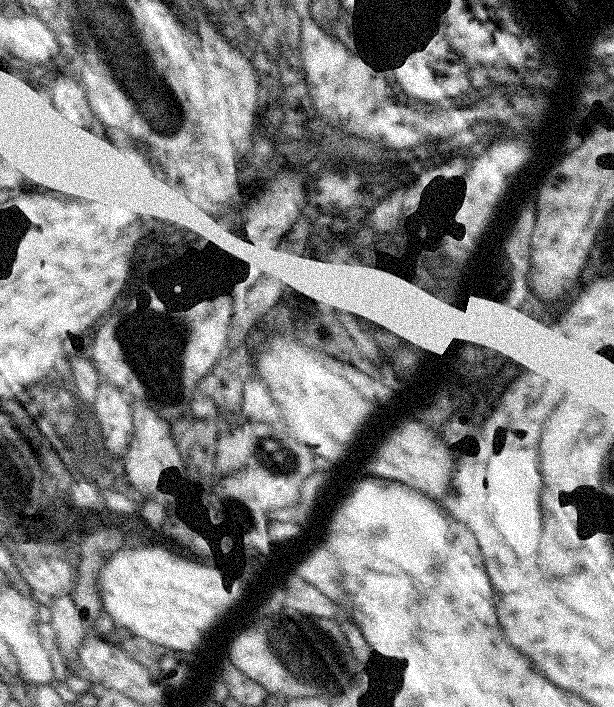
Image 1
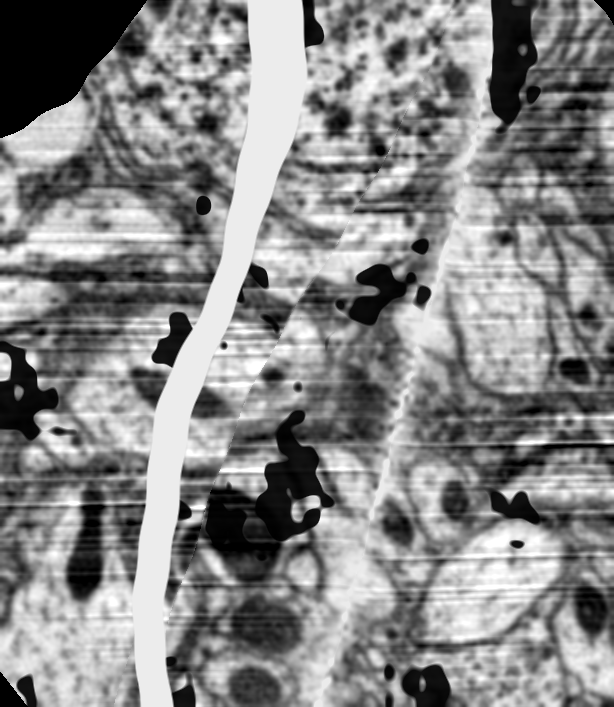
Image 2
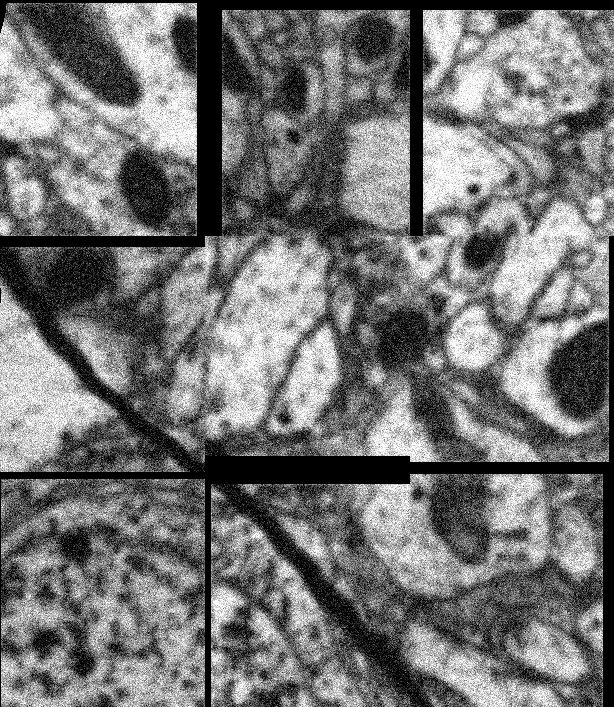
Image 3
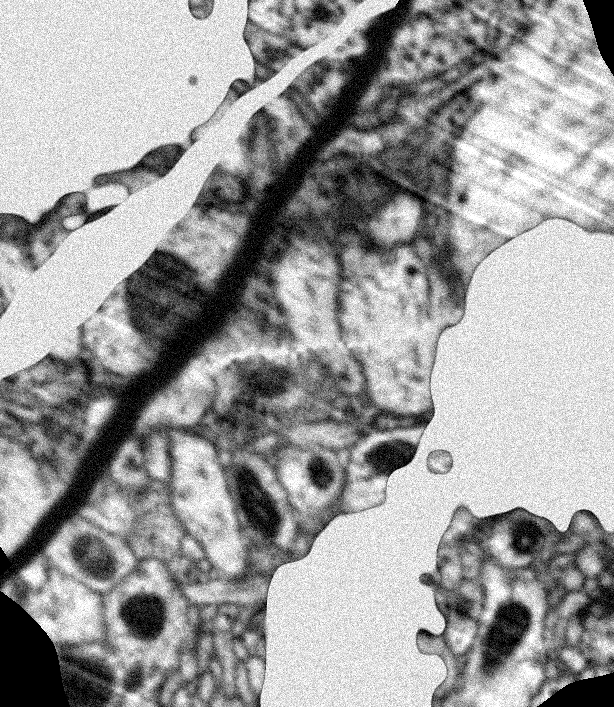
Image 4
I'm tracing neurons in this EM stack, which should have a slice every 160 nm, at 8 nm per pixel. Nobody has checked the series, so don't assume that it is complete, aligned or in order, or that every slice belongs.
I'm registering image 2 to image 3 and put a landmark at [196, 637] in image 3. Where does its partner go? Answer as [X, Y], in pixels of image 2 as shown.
[360, 110]

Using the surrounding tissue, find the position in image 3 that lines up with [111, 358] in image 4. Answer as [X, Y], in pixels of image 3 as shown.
[545, 453]

